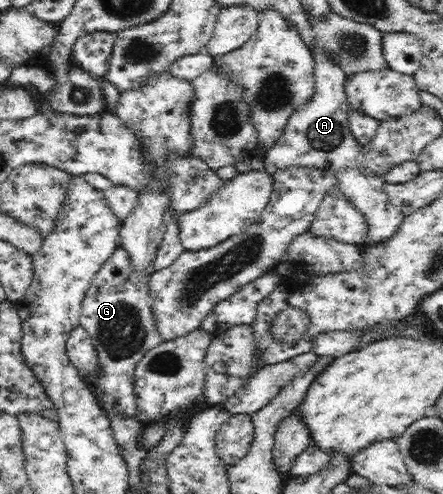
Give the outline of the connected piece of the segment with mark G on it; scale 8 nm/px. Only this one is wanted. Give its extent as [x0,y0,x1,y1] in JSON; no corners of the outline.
[79,246,163,417]

